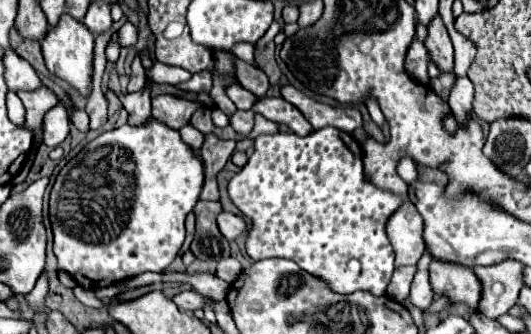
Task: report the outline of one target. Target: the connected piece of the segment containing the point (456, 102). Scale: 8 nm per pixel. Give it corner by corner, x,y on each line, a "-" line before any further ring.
457,77
449,93
449,105
457,115
459,123
463,123
471,113
471,103
473,103
473,83
469,83
469,79
465,77

